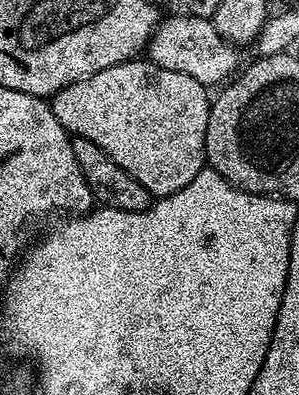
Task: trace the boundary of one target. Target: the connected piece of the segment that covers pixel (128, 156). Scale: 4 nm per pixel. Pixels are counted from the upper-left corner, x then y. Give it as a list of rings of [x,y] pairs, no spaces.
[[[138,57],[129,60],[127,63],[119,65],[111,65],[111,69],[103,69],[99,73],[95,73],[86,79],[75,81],[71,85],[67,85],[56,95],[52,96],[51,106],[55,117],[59,121],[59,125],[63,125],[70,136],[86,139],[87,141],[95,141],[95,145],[99,145],[99,149],[111,161],[115,161],[115,165],[119,165],[131,177],[135,177],[135,181],[139,181],[139,185],[143,185],[143,189],[147,189],[150,196],[164,197],[179,193],[179,189],[183,189],[183,185],[190,183],[198,173],[206,166],[205,161],[205,134],[207,133],[207,121],[209,120],[209,104],[211,95],[207,87],[197,81],[195,78],[188,76],[187,73],[172,72],[171,69],[161,68],[159,65],[150,62],[148,58]]]

